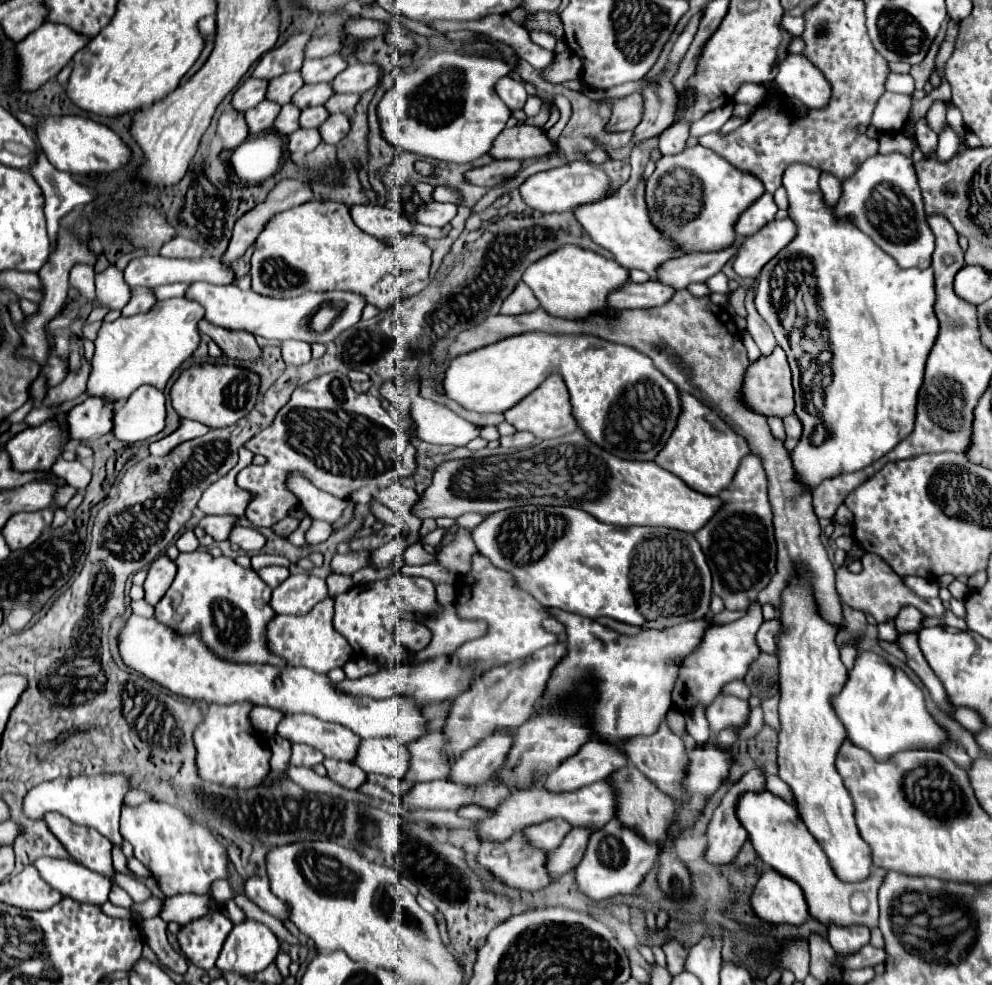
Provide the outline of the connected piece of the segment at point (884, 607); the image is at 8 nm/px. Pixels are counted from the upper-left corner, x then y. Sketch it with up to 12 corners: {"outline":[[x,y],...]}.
{"outline":[[866,554],[862,572],[844,566],[836,590],[848,606],[894,620],[904,606],[931,617],[946,611],[924,600],[880,556]]}

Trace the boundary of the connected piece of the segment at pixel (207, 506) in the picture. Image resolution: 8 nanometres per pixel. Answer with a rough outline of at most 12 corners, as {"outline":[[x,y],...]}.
{"outline":[[242,460],[210,486],[198,500],[204,514],[244,516],[248,492],[236,486],[236,476],[252,462]]}

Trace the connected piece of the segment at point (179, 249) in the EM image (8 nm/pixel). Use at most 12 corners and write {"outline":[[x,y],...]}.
{"outline":[[182,236],[160,250],[166,258],[200,258],[204,246]]}

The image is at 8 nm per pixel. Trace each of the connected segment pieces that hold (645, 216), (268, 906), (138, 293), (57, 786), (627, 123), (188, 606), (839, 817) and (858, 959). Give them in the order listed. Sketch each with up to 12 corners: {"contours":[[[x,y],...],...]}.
{"contours":[[[658,138],[632,148],[630,180],[574,212],[620,266],[658,280],[686,256],[652,224],[644,166]],[[246,878],[246,896],[276,918],[288,908],[272,896],[268,878]],[[132,288],[124,314],[140,314],[156,304],[152,288]],[[120,774],[56,778],[34,786],[24,814],[60,812],[122,844]],[[642,94],[604,100],[614,106],[608,132],[634,130],[644,112]],[[194,550],[156,620],[226,660],[286,664],[264,644],[272,590]],[[808,568],[778,608],[778,778],[842,882],[872,872],[836,770],[846,668]],[[864,946],[840,968],[866,968],[886,962],[886,950]]]}

